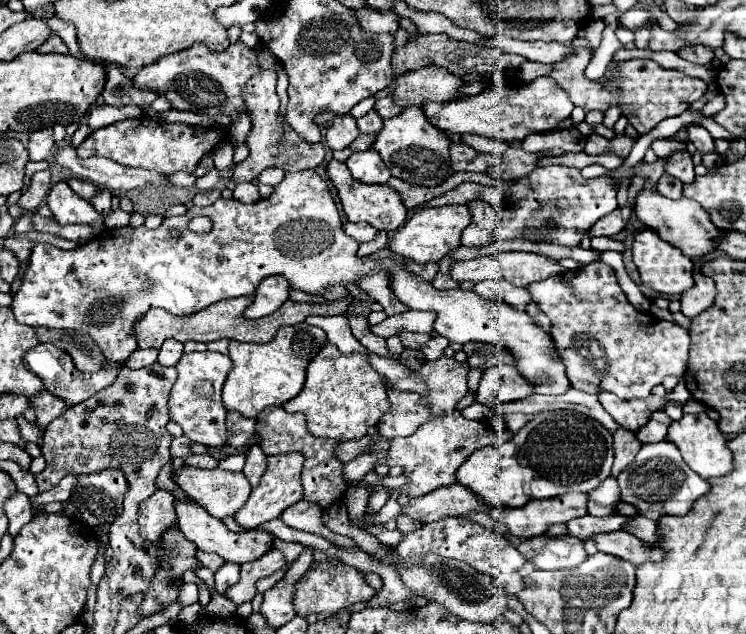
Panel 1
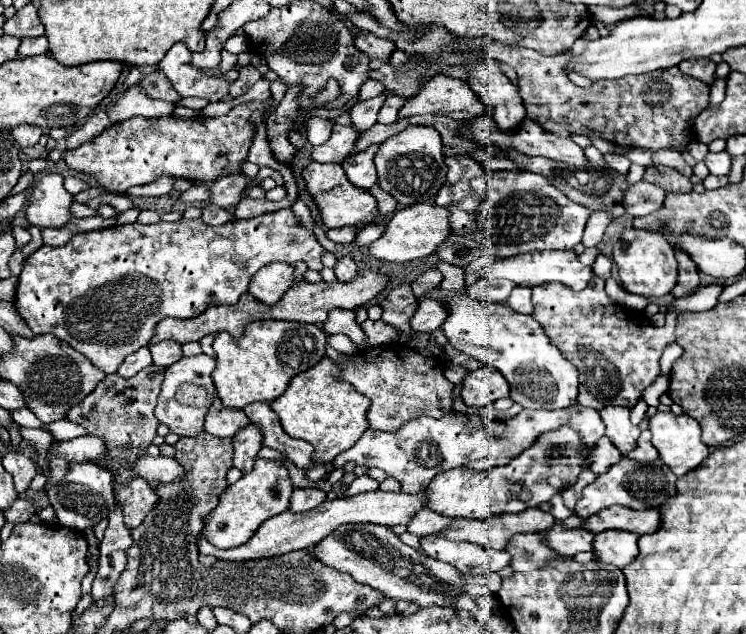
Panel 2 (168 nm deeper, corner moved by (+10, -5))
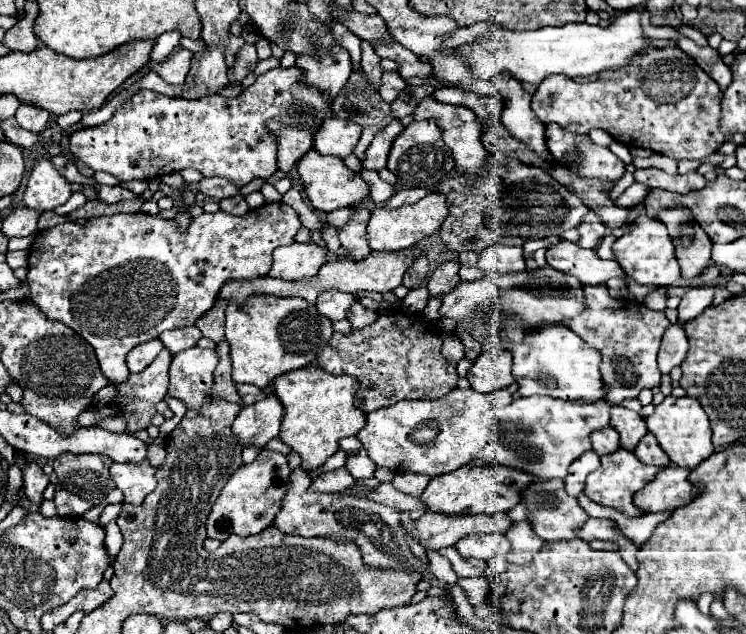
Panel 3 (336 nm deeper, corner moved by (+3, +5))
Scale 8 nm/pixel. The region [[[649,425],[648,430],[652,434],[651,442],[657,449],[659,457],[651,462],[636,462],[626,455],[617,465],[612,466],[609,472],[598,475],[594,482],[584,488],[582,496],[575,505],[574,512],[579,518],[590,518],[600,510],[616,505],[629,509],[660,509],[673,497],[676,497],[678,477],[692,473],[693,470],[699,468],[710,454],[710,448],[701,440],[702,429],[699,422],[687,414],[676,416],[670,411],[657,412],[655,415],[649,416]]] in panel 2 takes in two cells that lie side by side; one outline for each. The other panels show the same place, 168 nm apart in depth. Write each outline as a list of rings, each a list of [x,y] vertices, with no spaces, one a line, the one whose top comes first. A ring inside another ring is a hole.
[[[657,412],[655,415],[649,416],[649,429],[652,437],[653,447],[657,449],[661,461],[678,477],[684,474],[692,473],[693,470],[699,468],[702,462],[707,459],[710,454],[710,448],[701,440],[702,429],[695,418],[684,414],[676,416],[673,412]]]
[[[661,457],[651,462],[636,462],[632,458],[621,458],[609,472],[600,474],[583,490],[575,505],[574,512],[579,518],[590,518],[596,512],[619,505],[629,509],[660,509],[677,495],[678,476],[661,461]]]

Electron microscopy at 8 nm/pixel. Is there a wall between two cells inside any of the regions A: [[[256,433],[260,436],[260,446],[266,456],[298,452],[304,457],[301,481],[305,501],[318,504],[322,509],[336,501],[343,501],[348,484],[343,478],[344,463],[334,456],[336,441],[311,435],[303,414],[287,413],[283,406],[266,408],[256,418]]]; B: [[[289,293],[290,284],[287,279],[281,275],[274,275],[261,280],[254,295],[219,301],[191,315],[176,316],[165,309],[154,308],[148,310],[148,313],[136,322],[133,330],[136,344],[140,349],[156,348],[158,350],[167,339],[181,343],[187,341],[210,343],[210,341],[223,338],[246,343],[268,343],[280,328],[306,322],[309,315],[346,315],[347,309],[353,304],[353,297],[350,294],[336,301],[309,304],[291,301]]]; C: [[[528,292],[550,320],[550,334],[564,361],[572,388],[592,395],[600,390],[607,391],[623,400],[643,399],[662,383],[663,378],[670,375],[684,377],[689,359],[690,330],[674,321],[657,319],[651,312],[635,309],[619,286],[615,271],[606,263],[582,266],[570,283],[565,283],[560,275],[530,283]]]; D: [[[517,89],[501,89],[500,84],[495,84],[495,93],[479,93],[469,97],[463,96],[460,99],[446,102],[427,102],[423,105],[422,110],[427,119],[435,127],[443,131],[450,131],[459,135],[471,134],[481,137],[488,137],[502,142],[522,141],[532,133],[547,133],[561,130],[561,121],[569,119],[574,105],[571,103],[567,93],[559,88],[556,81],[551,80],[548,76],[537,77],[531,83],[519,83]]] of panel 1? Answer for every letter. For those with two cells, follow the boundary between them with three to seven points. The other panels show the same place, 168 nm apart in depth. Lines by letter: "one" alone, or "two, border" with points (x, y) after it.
A: one
B: two, border (254, 295), (251, 303), (243, 313), (251, 318), (260, 318), (273, 312), (288, 298)
C: one
D: one

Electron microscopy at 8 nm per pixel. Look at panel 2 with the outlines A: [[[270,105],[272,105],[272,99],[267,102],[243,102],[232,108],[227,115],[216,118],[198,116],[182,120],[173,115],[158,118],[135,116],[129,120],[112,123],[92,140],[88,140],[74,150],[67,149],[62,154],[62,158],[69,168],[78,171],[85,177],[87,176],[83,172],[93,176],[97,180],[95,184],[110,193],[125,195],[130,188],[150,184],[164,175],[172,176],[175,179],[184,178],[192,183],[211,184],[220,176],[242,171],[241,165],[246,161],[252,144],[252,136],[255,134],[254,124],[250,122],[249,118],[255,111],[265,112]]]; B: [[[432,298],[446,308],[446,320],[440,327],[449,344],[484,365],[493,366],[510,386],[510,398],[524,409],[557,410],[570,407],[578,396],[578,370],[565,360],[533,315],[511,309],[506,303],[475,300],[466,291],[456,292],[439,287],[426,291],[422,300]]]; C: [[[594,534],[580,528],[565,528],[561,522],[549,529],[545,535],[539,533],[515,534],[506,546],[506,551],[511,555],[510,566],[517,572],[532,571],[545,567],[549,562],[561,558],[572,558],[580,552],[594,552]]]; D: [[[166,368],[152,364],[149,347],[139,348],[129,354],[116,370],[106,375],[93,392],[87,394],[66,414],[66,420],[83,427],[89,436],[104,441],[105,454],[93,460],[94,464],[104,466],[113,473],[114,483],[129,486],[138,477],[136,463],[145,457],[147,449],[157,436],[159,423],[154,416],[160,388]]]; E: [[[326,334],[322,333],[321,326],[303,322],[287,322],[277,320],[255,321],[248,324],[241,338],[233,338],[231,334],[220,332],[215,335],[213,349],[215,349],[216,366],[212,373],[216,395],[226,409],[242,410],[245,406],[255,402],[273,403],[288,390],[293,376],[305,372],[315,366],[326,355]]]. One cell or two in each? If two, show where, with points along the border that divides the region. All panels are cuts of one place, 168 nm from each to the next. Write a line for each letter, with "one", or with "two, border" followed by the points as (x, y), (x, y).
A: one
B: one
C: two, border (544, 535), (544, 541), (564, 556)
D: two, border (151, 363), (130, 377), (122, 377), (116, 372)
E: one

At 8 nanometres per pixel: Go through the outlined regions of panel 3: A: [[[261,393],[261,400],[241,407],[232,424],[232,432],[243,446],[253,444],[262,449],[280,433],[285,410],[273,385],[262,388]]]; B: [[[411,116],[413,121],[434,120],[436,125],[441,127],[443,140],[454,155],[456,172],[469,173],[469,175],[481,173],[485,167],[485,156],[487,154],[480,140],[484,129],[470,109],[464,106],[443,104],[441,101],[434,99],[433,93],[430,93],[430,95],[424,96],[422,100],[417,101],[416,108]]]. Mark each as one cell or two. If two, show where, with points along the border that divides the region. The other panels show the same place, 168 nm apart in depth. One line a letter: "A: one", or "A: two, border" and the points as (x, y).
A: one
B: one

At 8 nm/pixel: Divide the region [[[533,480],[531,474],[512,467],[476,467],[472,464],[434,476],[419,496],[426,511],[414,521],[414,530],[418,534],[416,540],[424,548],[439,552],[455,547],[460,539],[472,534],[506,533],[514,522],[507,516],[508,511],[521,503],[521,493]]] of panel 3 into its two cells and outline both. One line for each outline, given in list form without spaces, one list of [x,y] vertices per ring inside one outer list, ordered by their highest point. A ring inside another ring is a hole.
[[[472,464],[458,468],[447,474],[434,476],[419,496],[426,511],[444,515],[480,515],[508,513],[521,503],[521,493],[533,482],[531,474],[525,474],[512,467],[481,466]]]
[[[424,511],[414,521],[414,530],[418,534],[416,540],[424,548],[439,552],[444,548],[455,547],[460,539],[472,534],[506,533],[513,522],[507,513],[458,516]]]

